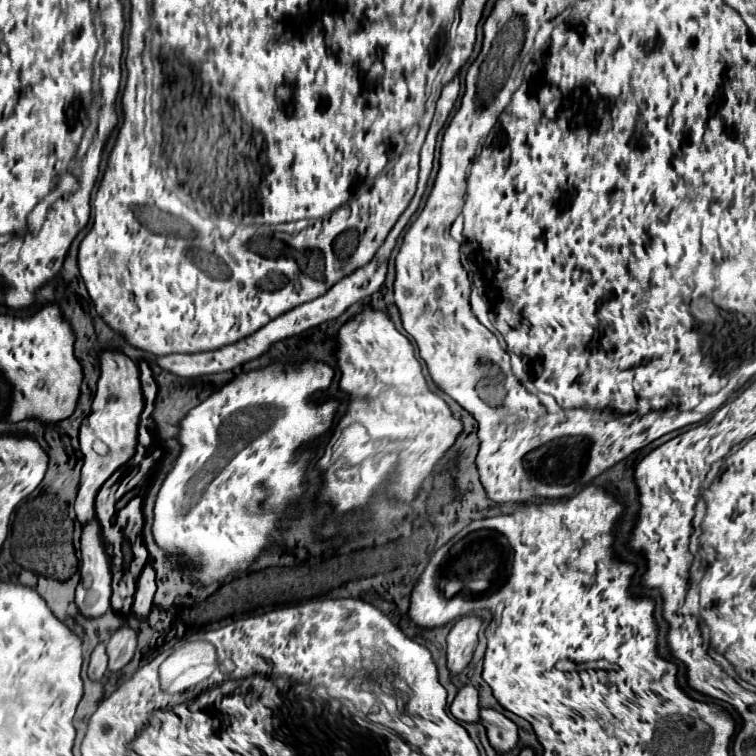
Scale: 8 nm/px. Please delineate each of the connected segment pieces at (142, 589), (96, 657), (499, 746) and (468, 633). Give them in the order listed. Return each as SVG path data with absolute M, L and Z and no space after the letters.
M148 563L138 579L138 587L136 587L136 597L134 597L134 605L132 611L138 617L146 617L150 607L152 607L152 599L156 593L156 569L152 563Z
M98 643L88 665L90 679L102 679L108 669L108 655L106 655L106 643Z
M480 707L480 723L486 727L488 739L490 739L492 747L498 751L498 755L504 755L504 753L508 753L510 749L516 747L516 743L518 743L518 729L502 713L498 713L494 709Z
M464 615L448 633L448 669L452 675L462 673L470 663L472 653L478 645L476 635L482 627L482 621L484 619L478 615Z

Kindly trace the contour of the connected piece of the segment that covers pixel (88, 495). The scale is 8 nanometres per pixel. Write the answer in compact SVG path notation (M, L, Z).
M104 347L100 351L98 391L92 401L92 411L82 421L80 427L80 449L84 453L84 467L82 467L82 479L76 497L76 515L82 525L90 521L90 517L94 517L94 501L104 481L134 455L142 409L144 409L144 401L142 401L142 389L138 379L138 365L122 351Z

